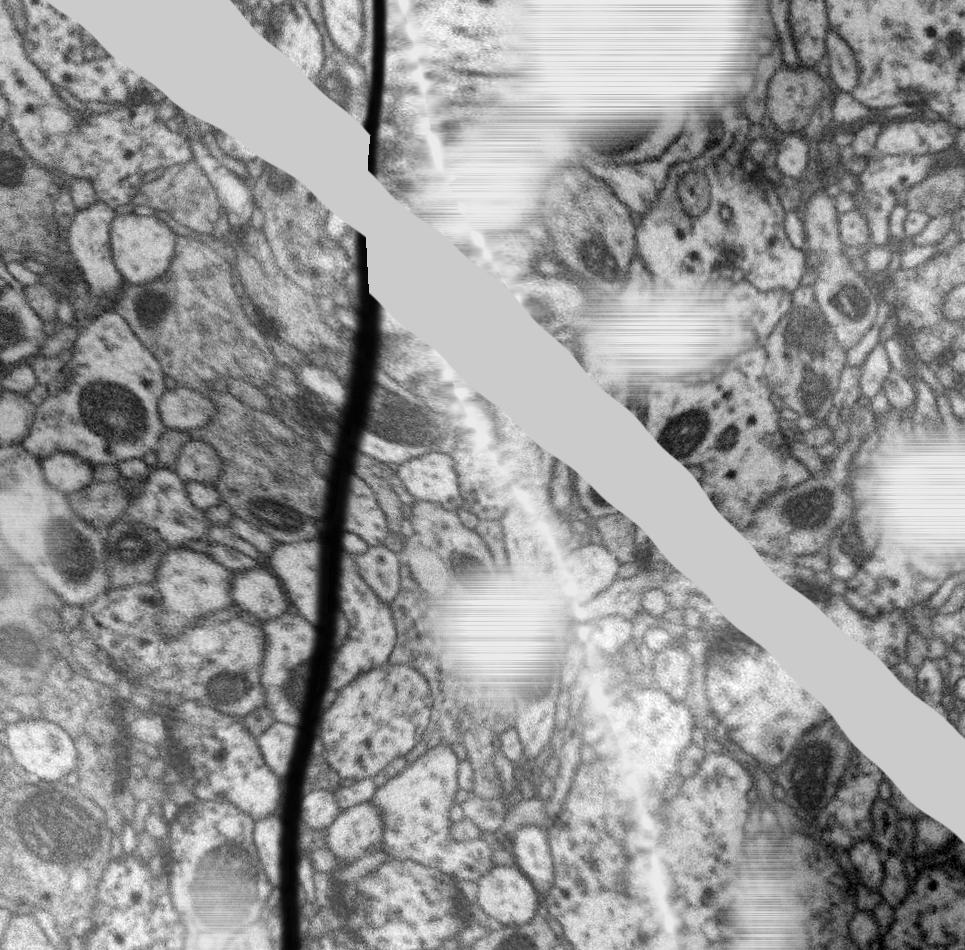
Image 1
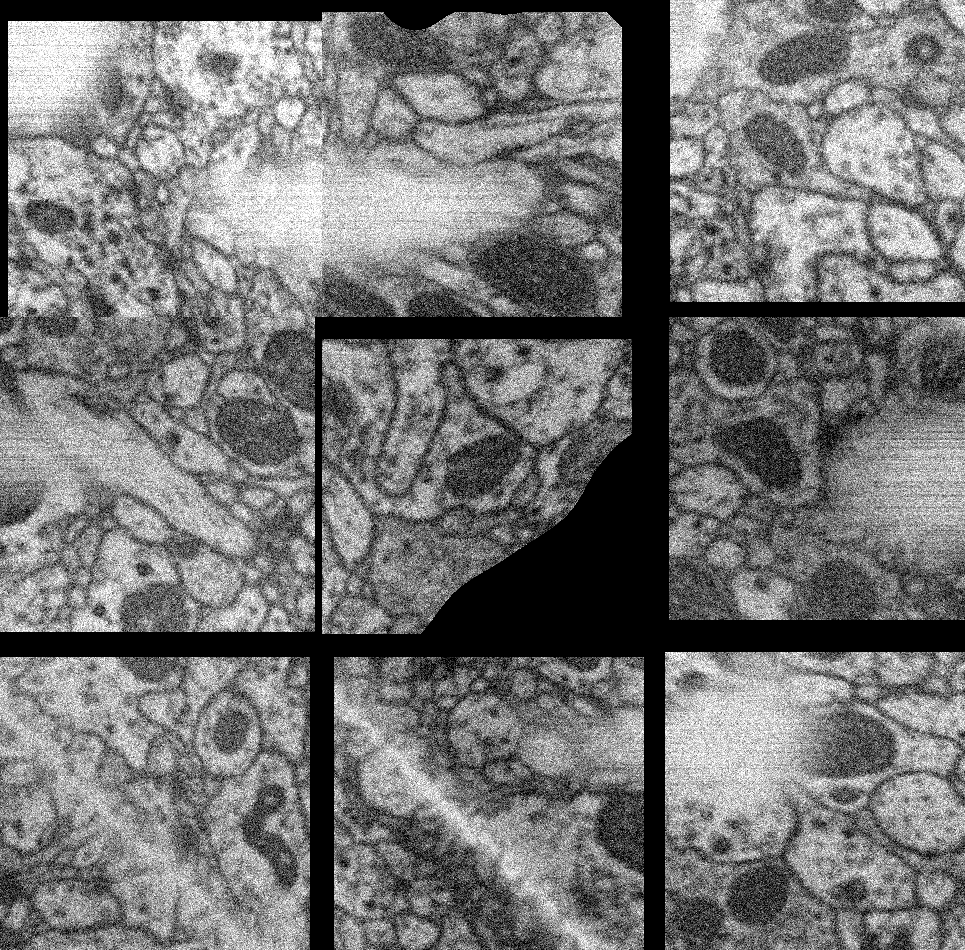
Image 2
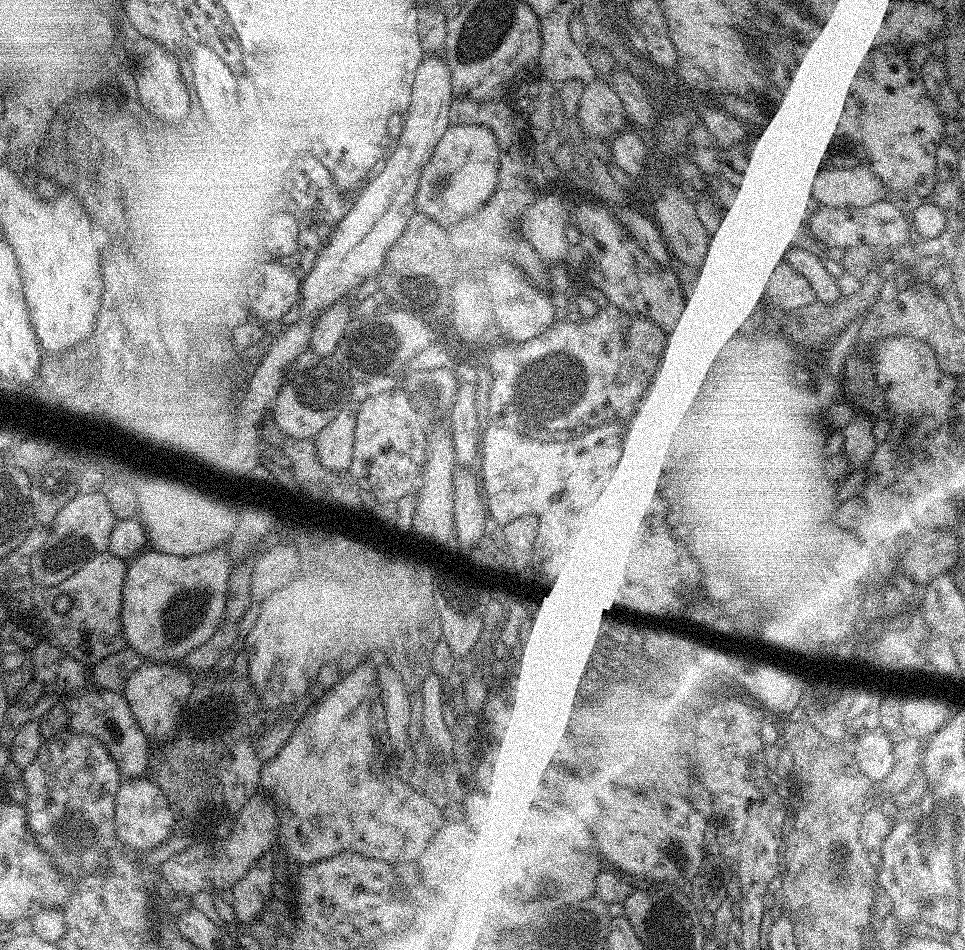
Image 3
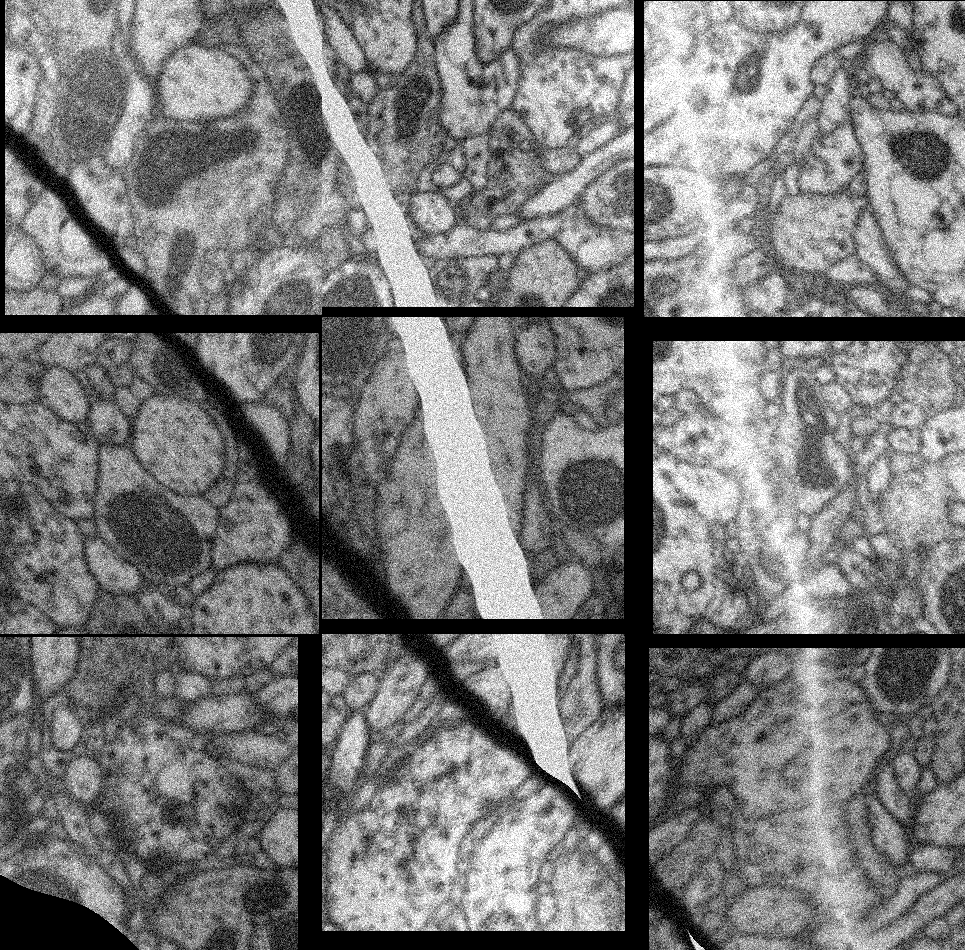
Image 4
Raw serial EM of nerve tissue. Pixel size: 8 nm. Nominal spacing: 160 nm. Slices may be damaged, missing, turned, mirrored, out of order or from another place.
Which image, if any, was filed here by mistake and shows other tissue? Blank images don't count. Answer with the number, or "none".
none

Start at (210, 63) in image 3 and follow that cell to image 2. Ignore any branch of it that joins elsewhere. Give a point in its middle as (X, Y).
(894, 231)

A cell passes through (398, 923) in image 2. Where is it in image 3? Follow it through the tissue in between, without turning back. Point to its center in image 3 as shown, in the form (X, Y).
(842, 551)

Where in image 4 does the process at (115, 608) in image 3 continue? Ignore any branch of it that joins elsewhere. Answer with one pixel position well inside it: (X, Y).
(29, 445)

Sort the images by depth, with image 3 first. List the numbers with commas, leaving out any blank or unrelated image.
3, 1, 4, 2

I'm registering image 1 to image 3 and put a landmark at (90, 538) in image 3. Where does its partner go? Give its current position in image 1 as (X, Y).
(217, 604)

